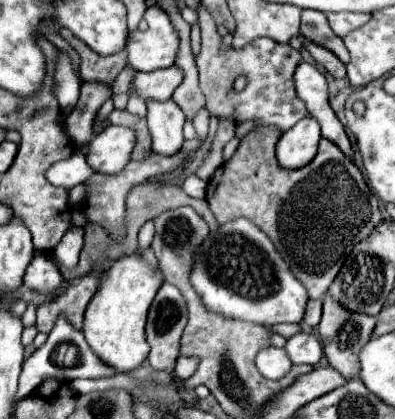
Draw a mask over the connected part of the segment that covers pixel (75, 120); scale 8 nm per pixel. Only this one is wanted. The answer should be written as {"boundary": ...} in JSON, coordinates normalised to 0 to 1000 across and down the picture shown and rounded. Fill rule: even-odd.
{"boundary":[[[208,200],[203,234],[187,263],[172,272],[167,286],[167,320],[187,339],[187,348],[223,348],[238,329],[238,282],[268,234],[278,234],[278,215],[263,200]]]}

